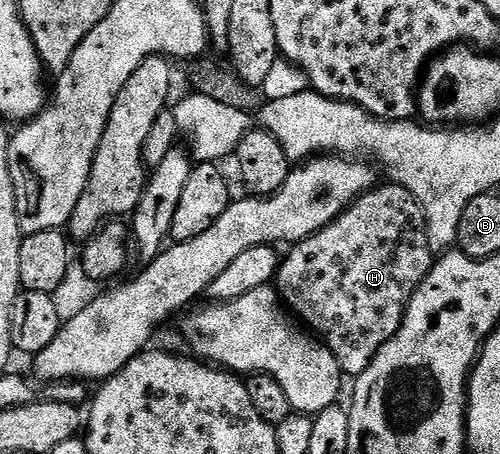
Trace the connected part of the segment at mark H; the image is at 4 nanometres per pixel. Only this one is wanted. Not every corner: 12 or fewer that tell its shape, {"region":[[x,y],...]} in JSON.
{"region":[[369,189],[295,242],[283,304],[352,379],[434,264],[422,207]]}

